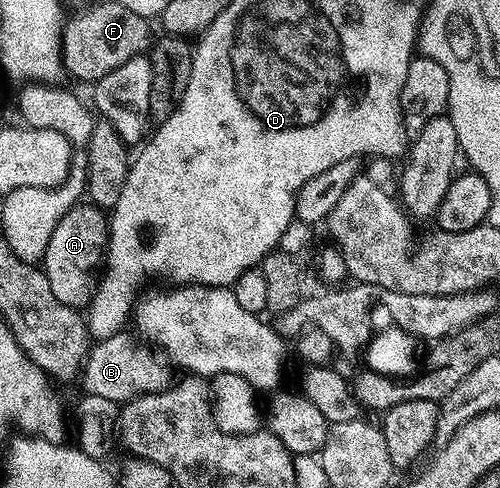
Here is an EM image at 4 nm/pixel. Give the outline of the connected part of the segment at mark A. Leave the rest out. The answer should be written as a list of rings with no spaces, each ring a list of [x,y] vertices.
[[[80,202],[65,213],[56,224],[42,259],[42,269],[55,297],[77,310],[89,303],[94,280],[91,271],[101,263],[108,241],[109,221],[101,207]]]

